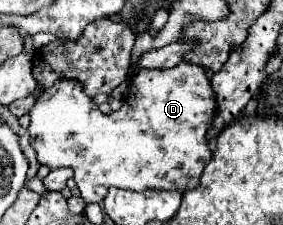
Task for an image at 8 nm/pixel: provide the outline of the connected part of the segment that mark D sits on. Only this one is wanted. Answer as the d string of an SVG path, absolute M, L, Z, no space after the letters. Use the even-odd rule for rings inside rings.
M181 61L171 69L139 71L131 79L129 91L123 97L123 107L109 115L103 115L93 103L93 99L83 93L81 83L77 83L75 79L61 79L37 97L35 105L29 111L31 123L27 131L31 137L31 145L37 151L39 163L47 165L49 169L71 167L75 173L75 183L81 191L81 199L89 205L101 203L109 187L129 191L185 191L187 187L195 187L199 183L201 171L205 169L205 163L211 159L211 149L205 139L205 133L213 123L215 107L215 93L209 85L209 79L205 77L205 71L193 63ZM99 117L105 117L105 129L97 127Z

